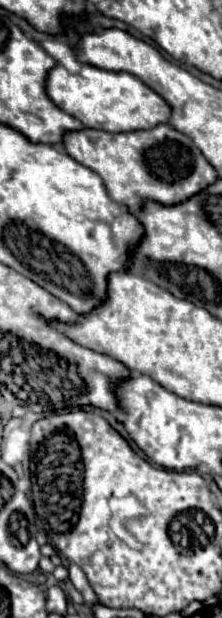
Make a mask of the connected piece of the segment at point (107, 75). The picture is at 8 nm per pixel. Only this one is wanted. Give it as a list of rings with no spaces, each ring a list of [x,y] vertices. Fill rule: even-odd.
[[[57,64],[47,74],[45,90],[55,106],[77,118],[85,128],[105,132],[147,130],[151,126],[157,126],[159,122],[167,122],[171,114],[167,102],[133,74],[109,72],[91,64],[83,64],[77,74],[71,74],[63,64]]]

